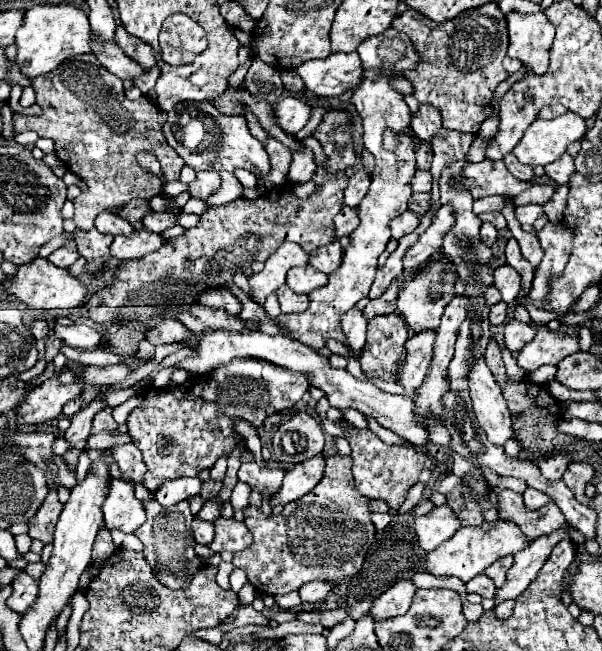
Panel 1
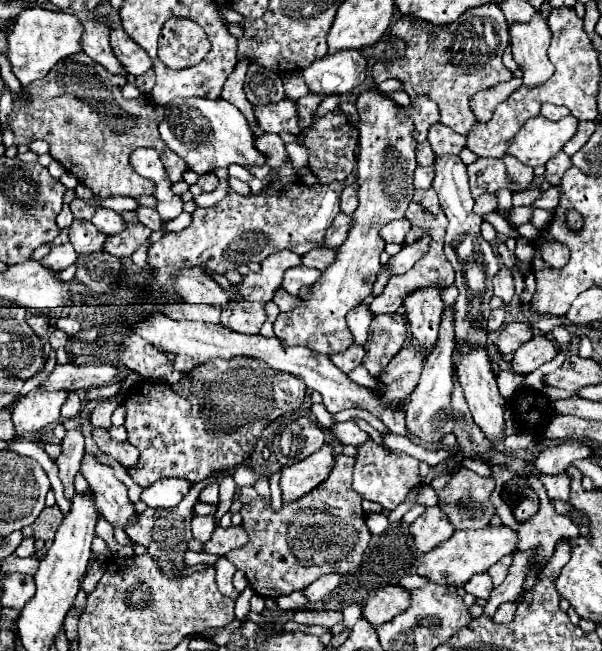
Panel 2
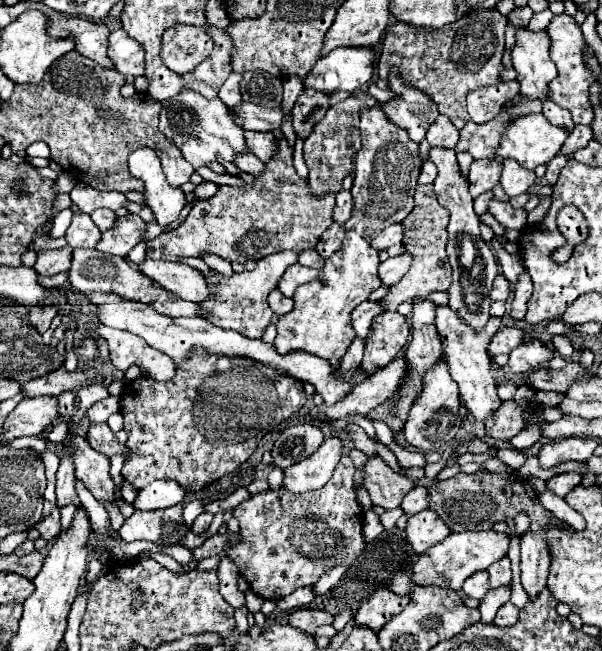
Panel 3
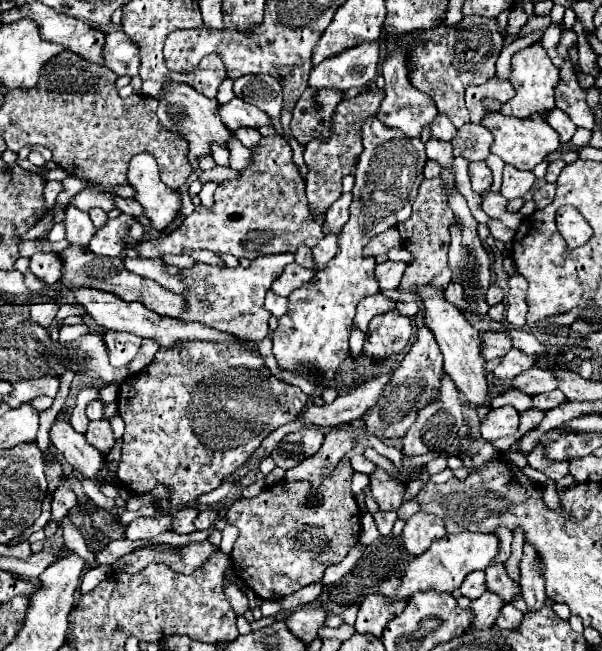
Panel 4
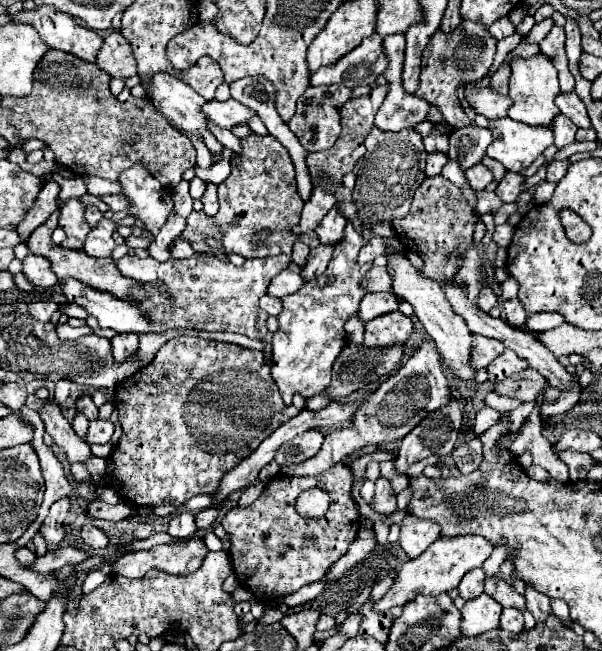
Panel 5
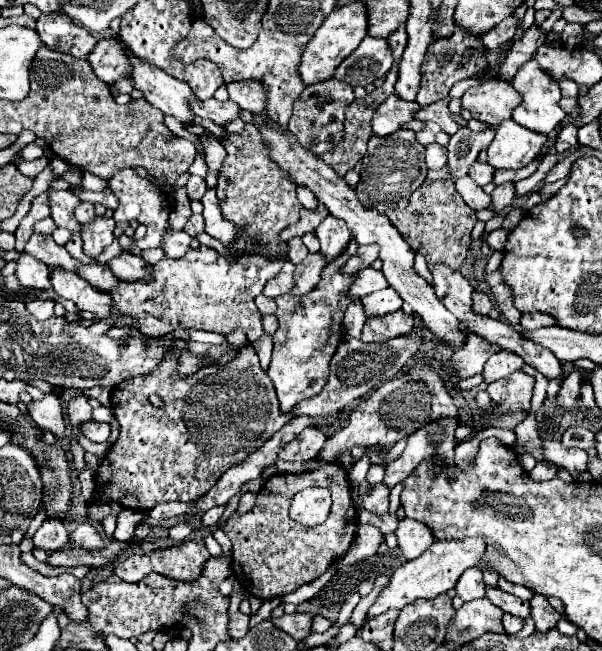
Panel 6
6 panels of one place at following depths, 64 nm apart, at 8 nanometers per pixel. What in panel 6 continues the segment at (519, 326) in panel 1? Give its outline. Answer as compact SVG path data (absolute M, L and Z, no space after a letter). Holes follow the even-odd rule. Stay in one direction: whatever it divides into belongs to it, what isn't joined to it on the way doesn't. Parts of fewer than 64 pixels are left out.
M468 334L466 346L460 352L456 352L456 356L452 356L452 366L458 372L458 376L468 378L468 376L480 374L486 360L494 354L492 348L494 346L488 340L484 340L482 336Z

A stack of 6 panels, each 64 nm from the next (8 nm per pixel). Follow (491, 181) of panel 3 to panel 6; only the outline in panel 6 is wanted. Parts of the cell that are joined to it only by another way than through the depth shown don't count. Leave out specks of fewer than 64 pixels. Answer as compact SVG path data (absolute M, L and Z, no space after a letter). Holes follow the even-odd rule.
M476 162L472 164L468 176L478 184L478 186L486 186L494 180L494 168L490 164L482 164L482 162Z

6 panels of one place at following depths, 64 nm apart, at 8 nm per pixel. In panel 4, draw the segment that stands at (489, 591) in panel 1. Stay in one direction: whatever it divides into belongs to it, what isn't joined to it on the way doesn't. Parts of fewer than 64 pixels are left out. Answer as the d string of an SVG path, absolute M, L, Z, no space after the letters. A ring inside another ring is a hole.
M472 572L472 576L466 576L464 584L460 586L462 596L466 596L470 600L480 598L486 590L488 588L486 588L486 574L484 572Z

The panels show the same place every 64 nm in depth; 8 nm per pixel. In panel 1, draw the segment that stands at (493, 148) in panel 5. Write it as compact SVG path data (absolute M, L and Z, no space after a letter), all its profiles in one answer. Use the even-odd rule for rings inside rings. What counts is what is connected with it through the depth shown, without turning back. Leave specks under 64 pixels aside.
M566 112L554 120L534 120L522 140L512 150L522 164L550 164L558 160L568 144L578 142L586 134L586 120L574 112Z

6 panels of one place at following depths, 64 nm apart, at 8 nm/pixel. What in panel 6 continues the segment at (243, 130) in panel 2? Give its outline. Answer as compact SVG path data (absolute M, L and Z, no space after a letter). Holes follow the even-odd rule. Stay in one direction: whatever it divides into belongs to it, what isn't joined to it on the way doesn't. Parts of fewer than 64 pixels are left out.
M126 48L134 72L134 88L142 90L144 98L156 106L158 110L162 110L166 116L174 116L176 120L180 120L184 126L190 126L192 120L196 118L190 102L196 100L194 92L188 88L188 84L180 82L174 76L168 76L166 72L162 72L160 68L152 66L152 64L144 64L140 60L134 60L132 52Z

